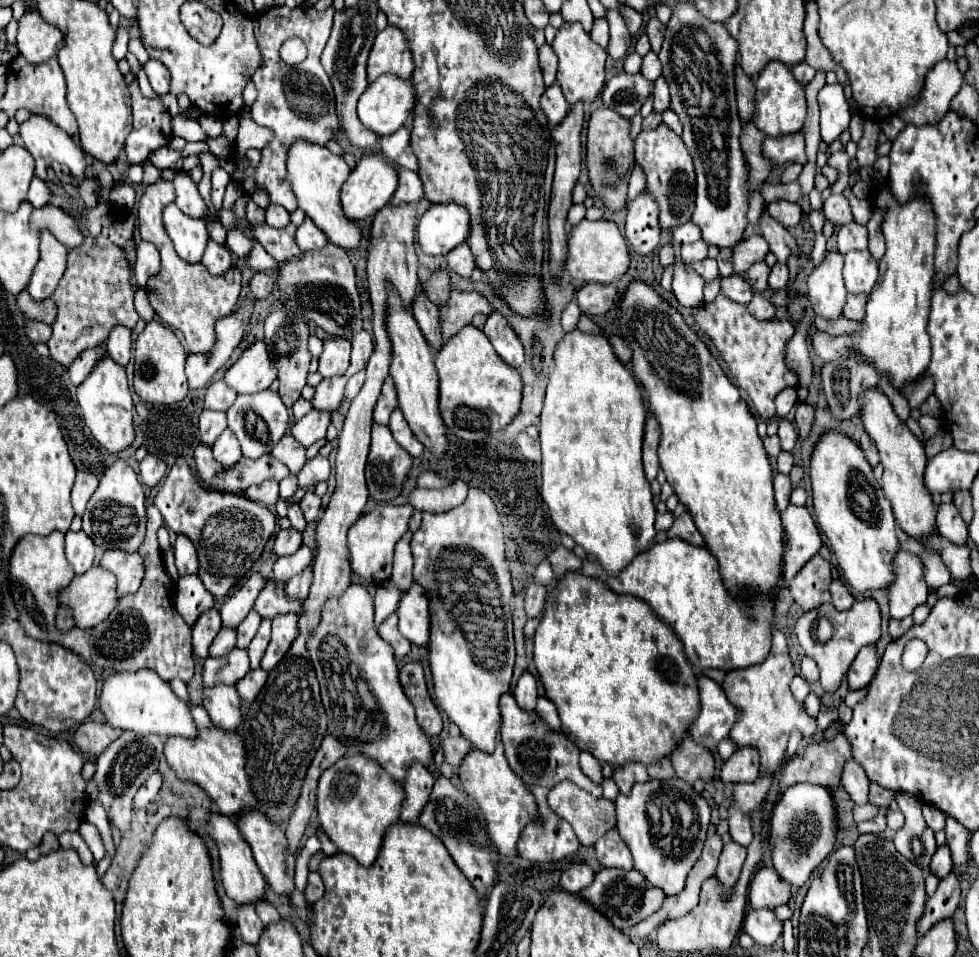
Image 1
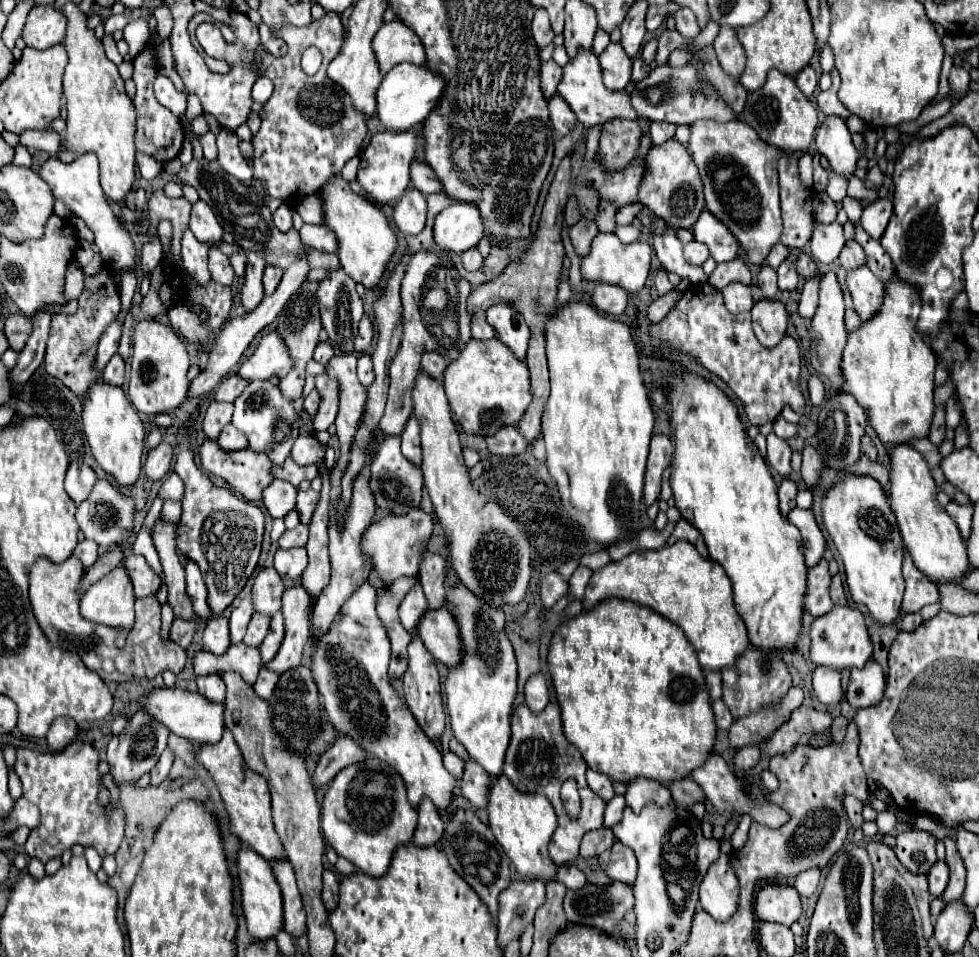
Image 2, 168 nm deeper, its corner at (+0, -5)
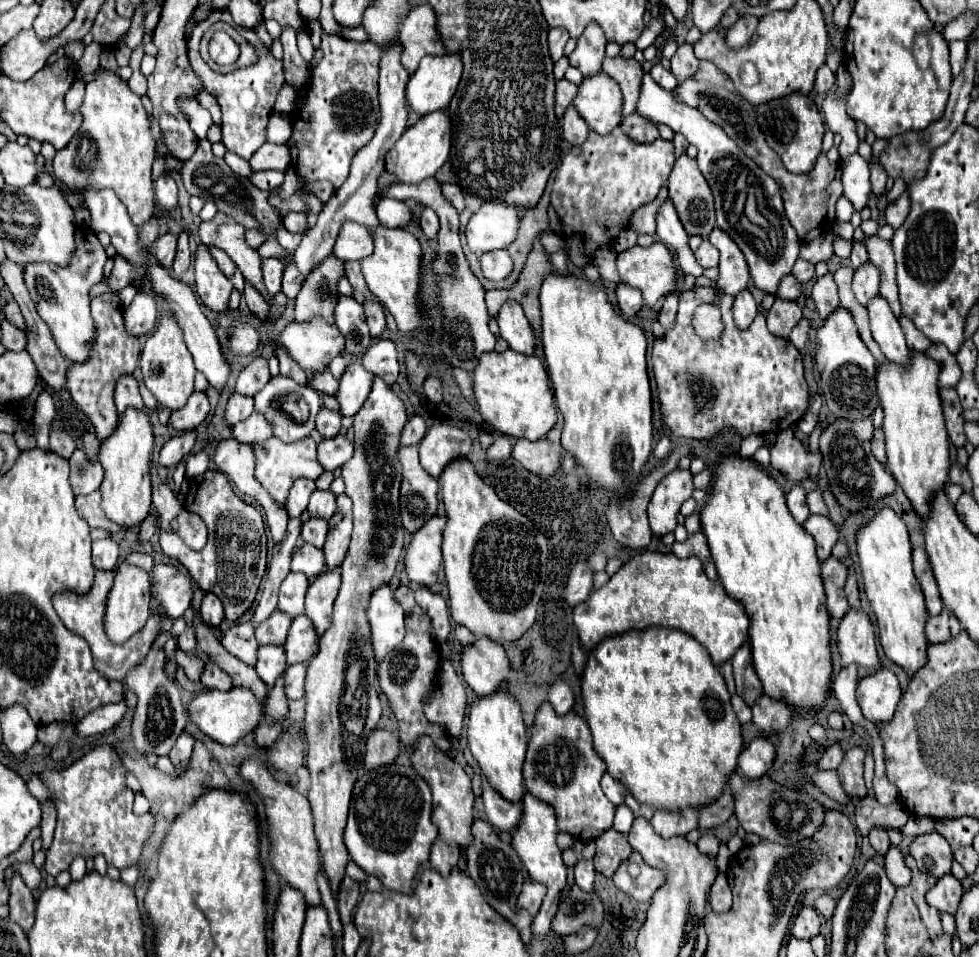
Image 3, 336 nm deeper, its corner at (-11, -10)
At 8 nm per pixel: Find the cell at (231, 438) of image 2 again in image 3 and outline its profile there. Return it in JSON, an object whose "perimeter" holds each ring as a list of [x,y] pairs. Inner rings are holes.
{"perimeter":[[[253,412],[247,420],[233,426],[233,438],[241,440],[243,444],[259,444],[271,436],[273,432],[271,432],[269,422],[257,412]]]}

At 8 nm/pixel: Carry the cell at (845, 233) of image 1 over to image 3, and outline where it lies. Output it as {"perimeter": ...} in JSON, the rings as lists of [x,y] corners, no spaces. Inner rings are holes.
{"perimeter":[[[873,262],[863,264],[853,274],[853,292],[863,306],[867,306],[867,302],[879,294],[879,284],[881,284],[881,270]]]}

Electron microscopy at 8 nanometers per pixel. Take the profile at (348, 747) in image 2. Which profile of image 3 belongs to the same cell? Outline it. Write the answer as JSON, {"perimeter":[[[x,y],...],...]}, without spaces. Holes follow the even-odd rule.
{"perimeter":[[[373,730],[367,740],[365,768],[377,768],[383,764],[391,764],[399,756],[401,744],[397,740],[399,740],[397,734],[389,730]]]}

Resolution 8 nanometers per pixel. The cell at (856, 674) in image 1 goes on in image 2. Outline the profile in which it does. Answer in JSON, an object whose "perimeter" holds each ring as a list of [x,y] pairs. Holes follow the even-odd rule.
{"perimeter":[[[870,659],[862,669],[852,669],[846,689],[846,701],[854,709],[878,705],[884,699],[884,689],[886,689],[884,671],[874,659]]]}

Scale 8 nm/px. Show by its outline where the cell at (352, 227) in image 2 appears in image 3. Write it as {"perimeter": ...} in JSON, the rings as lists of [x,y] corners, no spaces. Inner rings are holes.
{"perimeter":[[[377,226],[369,230],[373,236],[375,250],[371,256],[361,260],[361,272],[369,290],[381,300],[381,304],[393,314],[401,332],[421,332],[427,330],[431,324],[421,318],[417,306],[417,292],[419,292],[419,262],[421,262],[421,246],[413,234],[403,228],[387,228]]]}

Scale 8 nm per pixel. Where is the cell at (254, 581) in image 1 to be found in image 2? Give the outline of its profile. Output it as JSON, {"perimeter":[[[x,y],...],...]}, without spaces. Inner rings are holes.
{"perimeter":[[[266,567],[256,575],[252,587],[256,611],[262,611],[266,615],[274,615],[276,611],[280,611],[282,593],[284,593],[284,581],[274,567]]]}

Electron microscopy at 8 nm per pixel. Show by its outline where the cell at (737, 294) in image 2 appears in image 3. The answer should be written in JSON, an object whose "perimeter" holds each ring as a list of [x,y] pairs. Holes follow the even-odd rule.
{"perimeter":[[[743,290],[743,292],[739,292],[739,294],[735,296],[733,316],[735,316],[735,324],[737,324],[739,328],[747,328],[747,326],[753,322],[753,318],[755,318],[757,312],[759,312],[757,302],[755,302],[755,298],[751,296],[749,290]]]}

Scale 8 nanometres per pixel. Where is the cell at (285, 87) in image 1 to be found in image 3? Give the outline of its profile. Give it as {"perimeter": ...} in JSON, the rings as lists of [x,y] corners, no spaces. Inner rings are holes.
{"perimeter":[[[323,32],[319,48],[323,60],[311,68],[309,84],[297,92],[293,136],[285,146],[291,152],[293,168],[305,182],[329,180],[339,188],[349,176],[351,158],[373,138],[379,124],[377,76],[381,54],[375,44],[351,42],[327,32]]]}

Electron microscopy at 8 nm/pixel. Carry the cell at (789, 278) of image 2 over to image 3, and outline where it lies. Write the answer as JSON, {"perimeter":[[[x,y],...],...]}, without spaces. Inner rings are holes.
{"perimeter":[[[797,260],[795,262],[795,266],[793,266],[793,272],[791,272],[801,284],[805,284],[805,282],[809,282],[813,276],[815,276],[815,266],[811,264],[811,262],[805,262],[805,260]]]}

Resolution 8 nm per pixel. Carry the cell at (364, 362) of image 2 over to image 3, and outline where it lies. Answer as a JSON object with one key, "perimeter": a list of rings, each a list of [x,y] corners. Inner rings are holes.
{"perimeter":[[[381,338],[379,342],[371,344],[369,350],[361,358],[365,370],[373,372],[375,376],[383,378],[385,384],[395,384],[399,376],[399,360],[397,360],[397,350],[391,340]]]}

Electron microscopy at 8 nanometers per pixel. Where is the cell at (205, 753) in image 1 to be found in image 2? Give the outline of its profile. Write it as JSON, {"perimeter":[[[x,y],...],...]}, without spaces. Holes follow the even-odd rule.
{"perimeter":[[[226,729],[224,737],[220,743],[214,745],[204,745],[196,751],[198,761],[208,769],[208,773],[212,775],[224,805],[230,813],[230,825],[232,831],[240,837],[240,841],[254,849],[260,857],[268,859],[268,861],[278,861],[284,859],[284,845],[278,839],[274,825],[272,825],[272,807],[270,807],[270,789],[268,789],[268,781],[262,775],[256,775],[254,771],[250,771],[246,767],[246,763],[242,763],[242,755],[238,751],[238,745],[232,737],[232,733]]]}

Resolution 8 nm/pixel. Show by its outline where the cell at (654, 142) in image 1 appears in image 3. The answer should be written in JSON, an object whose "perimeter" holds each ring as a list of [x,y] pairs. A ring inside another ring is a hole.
{"perimeter":[[[687,154],[677,158],[667,186],[669,198],[679,214],[679,220],[685,224],[687,234],[699,234],[707,238],[715,228],[715,208],[713,194],[709,192],[709,184],[699,172],[697,162]]]}

